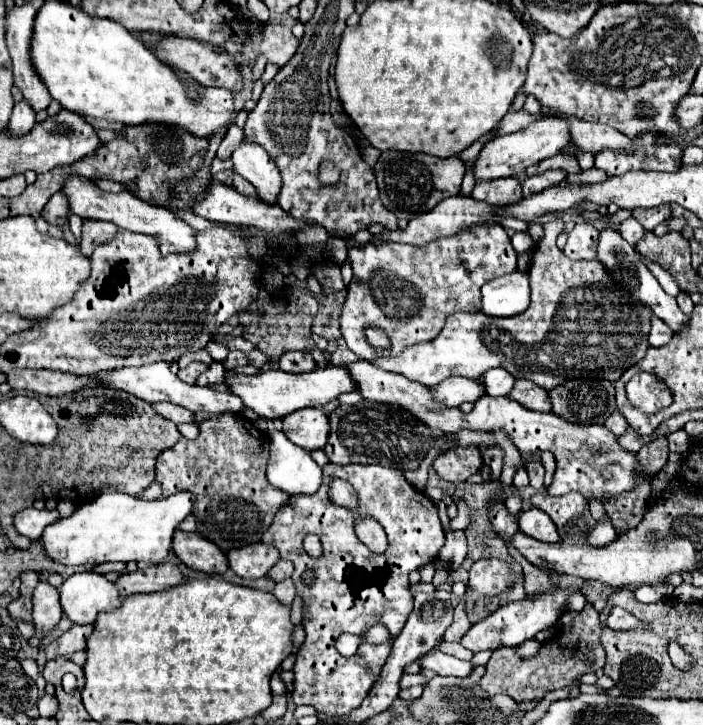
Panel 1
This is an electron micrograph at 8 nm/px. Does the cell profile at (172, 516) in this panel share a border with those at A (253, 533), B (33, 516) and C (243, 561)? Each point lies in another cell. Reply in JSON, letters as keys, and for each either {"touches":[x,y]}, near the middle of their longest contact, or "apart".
{"A":{"touches":[186,491]},"B":{"touches":[47,525]},"C":"apart"}

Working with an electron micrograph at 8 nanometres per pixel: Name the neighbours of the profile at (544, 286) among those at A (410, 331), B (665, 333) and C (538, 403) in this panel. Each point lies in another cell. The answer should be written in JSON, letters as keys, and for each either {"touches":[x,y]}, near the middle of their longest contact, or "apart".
{"A":{"touches":[431,339]},"B":{"touches":[650,330]},"C":{"touches":[535,383]}}

